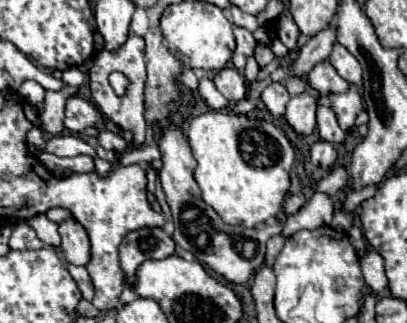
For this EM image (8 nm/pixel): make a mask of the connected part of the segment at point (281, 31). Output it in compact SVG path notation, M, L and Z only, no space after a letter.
M280 17L278 19L278 37L280 41L288 47L288 51L296 51L298 49L298 37L300 37L300 29L294 23L292 17Z

